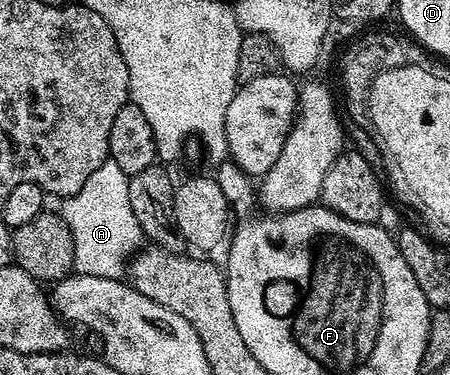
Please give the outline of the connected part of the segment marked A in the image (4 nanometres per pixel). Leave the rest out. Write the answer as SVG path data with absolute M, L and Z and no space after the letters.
M107 160L84 182L76 195L61 202L60 215L72 231L74 267L84 275L121 278L127 272L128 262L143 244L142 228L132 215L132 199L128 199L129 177L116 163Z

